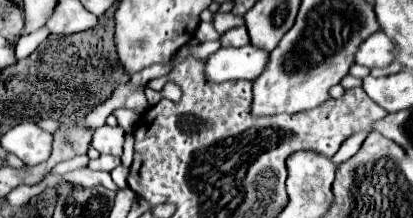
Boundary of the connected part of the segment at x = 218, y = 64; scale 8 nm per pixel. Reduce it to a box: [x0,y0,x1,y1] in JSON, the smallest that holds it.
[204,46,268,84]

